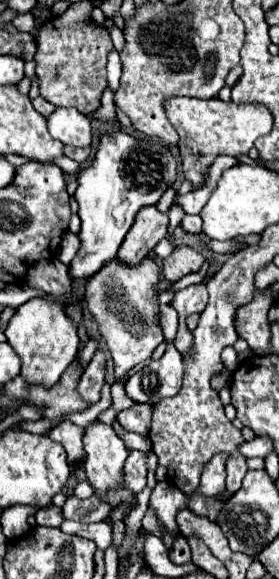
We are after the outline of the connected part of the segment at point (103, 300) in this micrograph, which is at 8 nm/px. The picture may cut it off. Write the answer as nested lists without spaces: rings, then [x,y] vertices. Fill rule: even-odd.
[[[148,257],[144,263],[140,263],[140,267],[120,267],[120,263],[112,259],[90,279],[86,287],[86,301],[94,319],[98,321],[100,335],[110,349],[116,381],[126,381],[128,373],[140,361],[150,359],[154,349],[164,341],[158,323],[158,275],[158,265]]]

